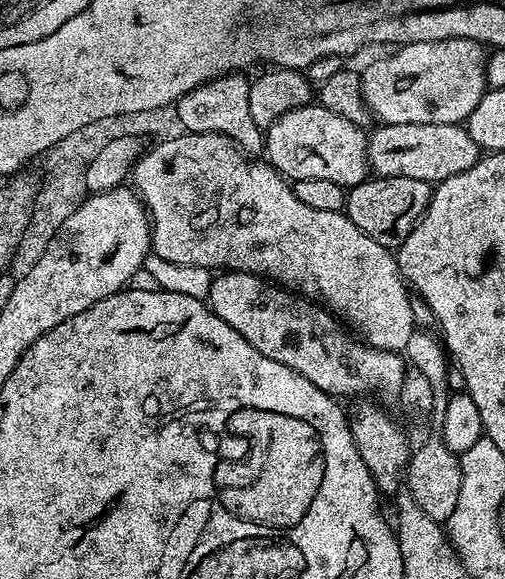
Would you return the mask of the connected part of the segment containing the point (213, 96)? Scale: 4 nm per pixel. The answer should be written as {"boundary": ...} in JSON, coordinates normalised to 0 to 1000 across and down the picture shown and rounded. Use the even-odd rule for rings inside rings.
{"boundary":[[[475,123],[446,126],[442,133],[428,133],[420,140],[410,140],[406,147],[394,147],[384,157],[352,169],[345,176],[345,192],[352,199],[352,206],[360,206],[360,219],[376,230],[438,230],[453,237],[465,250],[471,250],[481,264],[493,268],[521,266],[527,257],[527,230],[525,225],[511,219],[511,212],[503,212],[501,202],[495,200],[499,140],[483,133],[489,131]]]}

